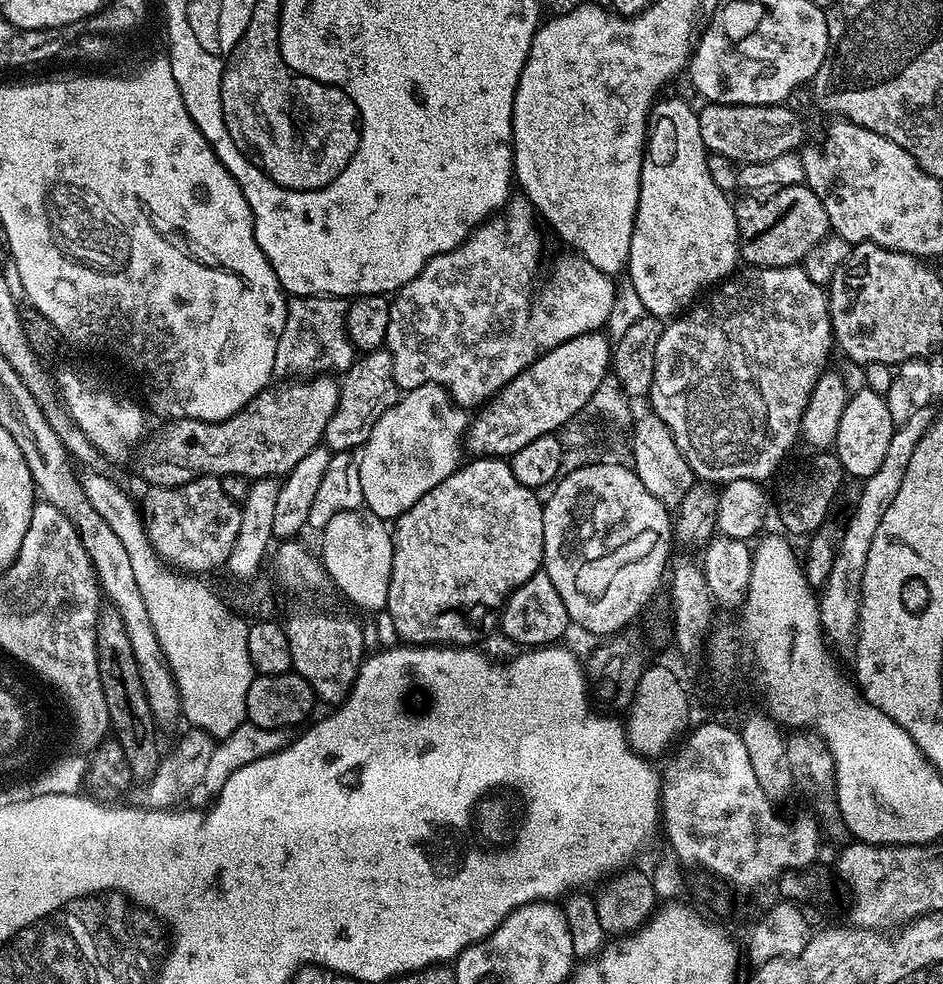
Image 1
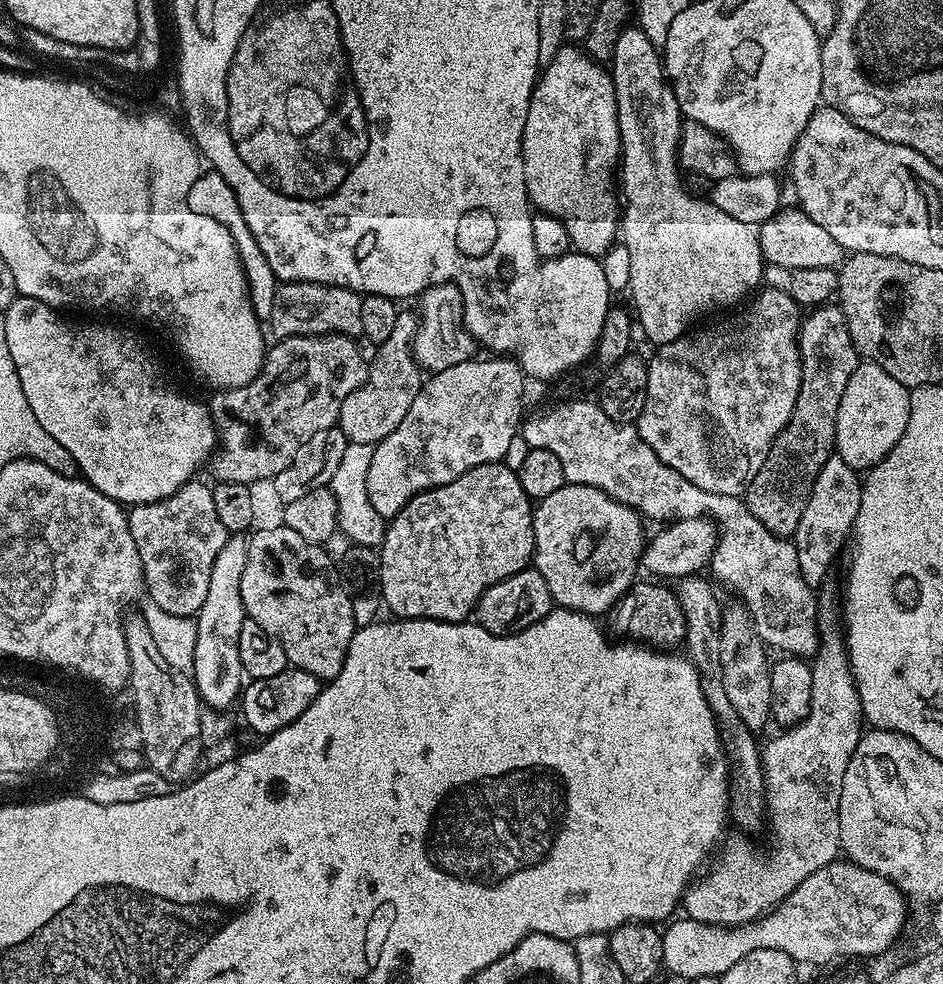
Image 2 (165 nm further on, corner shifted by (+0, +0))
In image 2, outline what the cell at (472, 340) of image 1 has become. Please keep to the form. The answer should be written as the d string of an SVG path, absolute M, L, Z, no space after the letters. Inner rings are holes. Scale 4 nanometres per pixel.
M435 284L418 297L418 323L412 335L412 353L425 373L441 372L477 355L477 341L464 326L464 299L455 284Z

